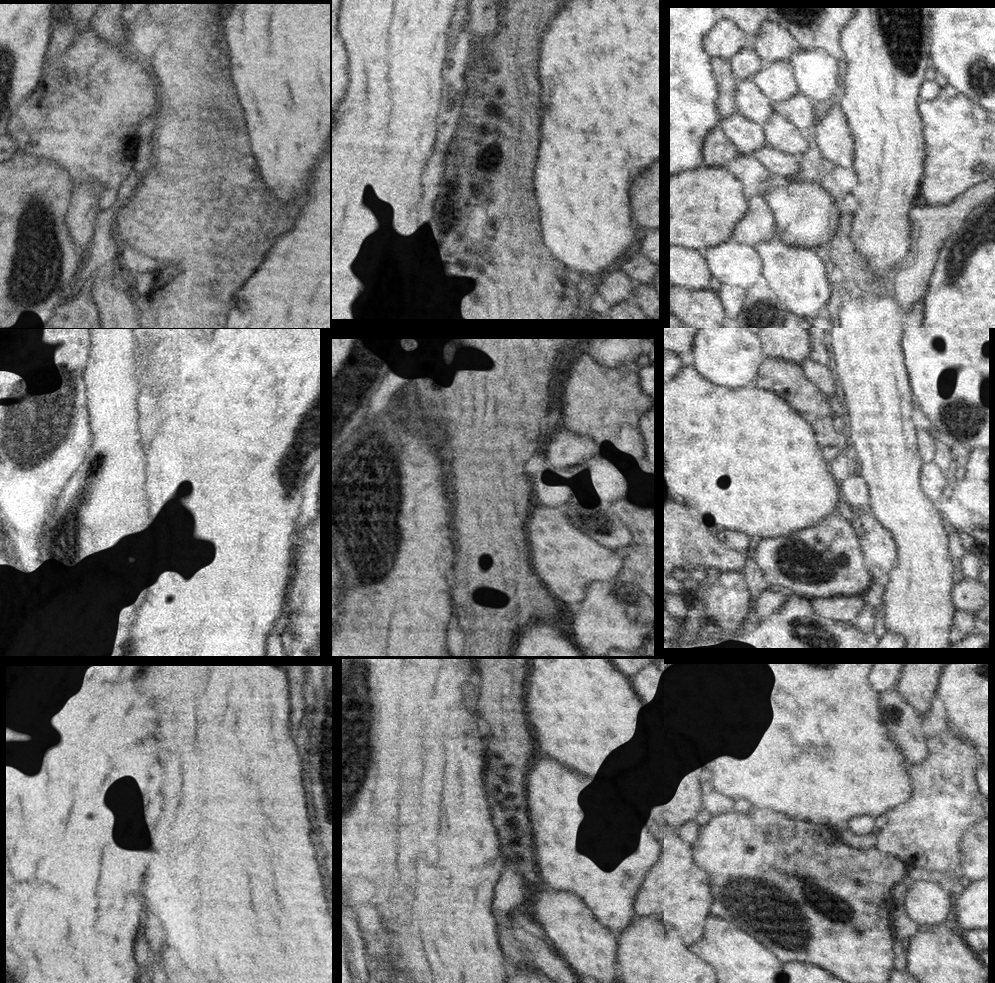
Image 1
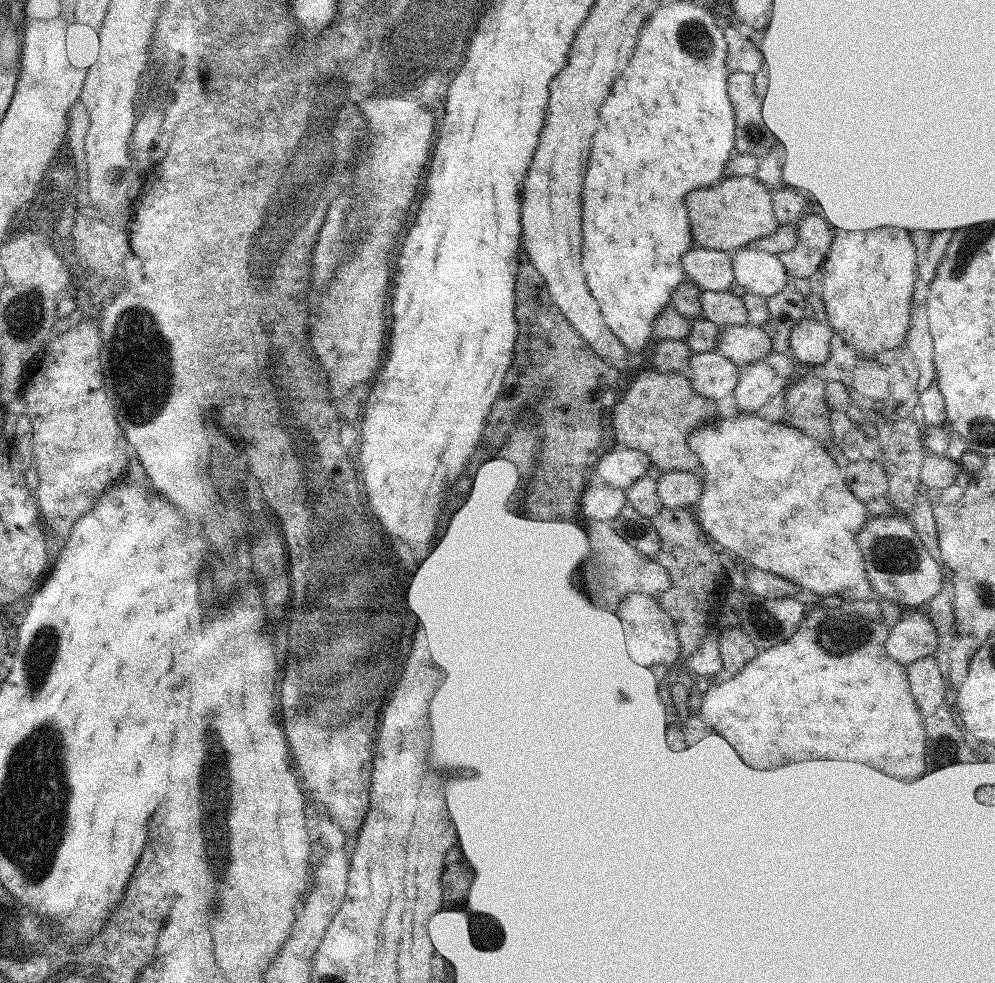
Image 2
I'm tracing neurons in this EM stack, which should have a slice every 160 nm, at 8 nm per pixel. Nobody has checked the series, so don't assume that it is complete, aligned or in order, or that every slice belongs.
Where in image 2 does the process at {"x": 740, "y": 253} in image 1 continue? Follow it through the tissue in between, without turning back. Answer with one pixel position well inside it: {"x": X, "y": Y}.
{"x": 760, "y": 273}

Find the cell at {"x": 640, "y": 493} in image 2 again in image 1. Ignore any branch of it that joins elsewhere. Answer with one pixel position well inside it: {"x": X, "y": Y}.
{"x": 601, "y": 478}

